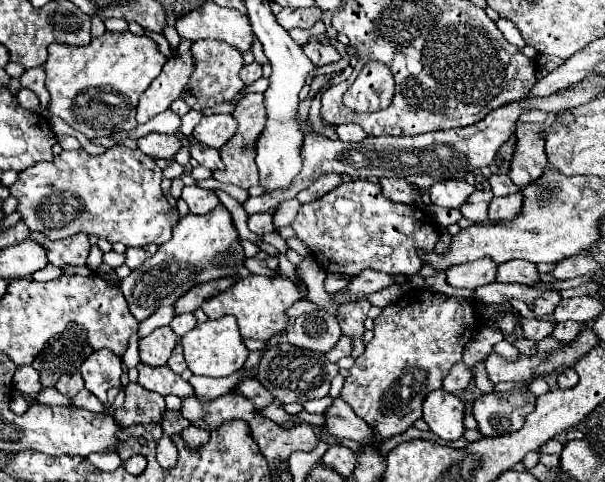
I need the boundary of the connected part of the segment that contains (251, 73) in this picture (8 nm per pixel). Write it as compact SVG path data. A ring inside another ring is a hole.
M253 61L253 63L249 63L249 65L243 65L243 69L241 69L241 79L243 79L245 85L255 83L259 77L261 77L261 65L259 65L257 61Z

